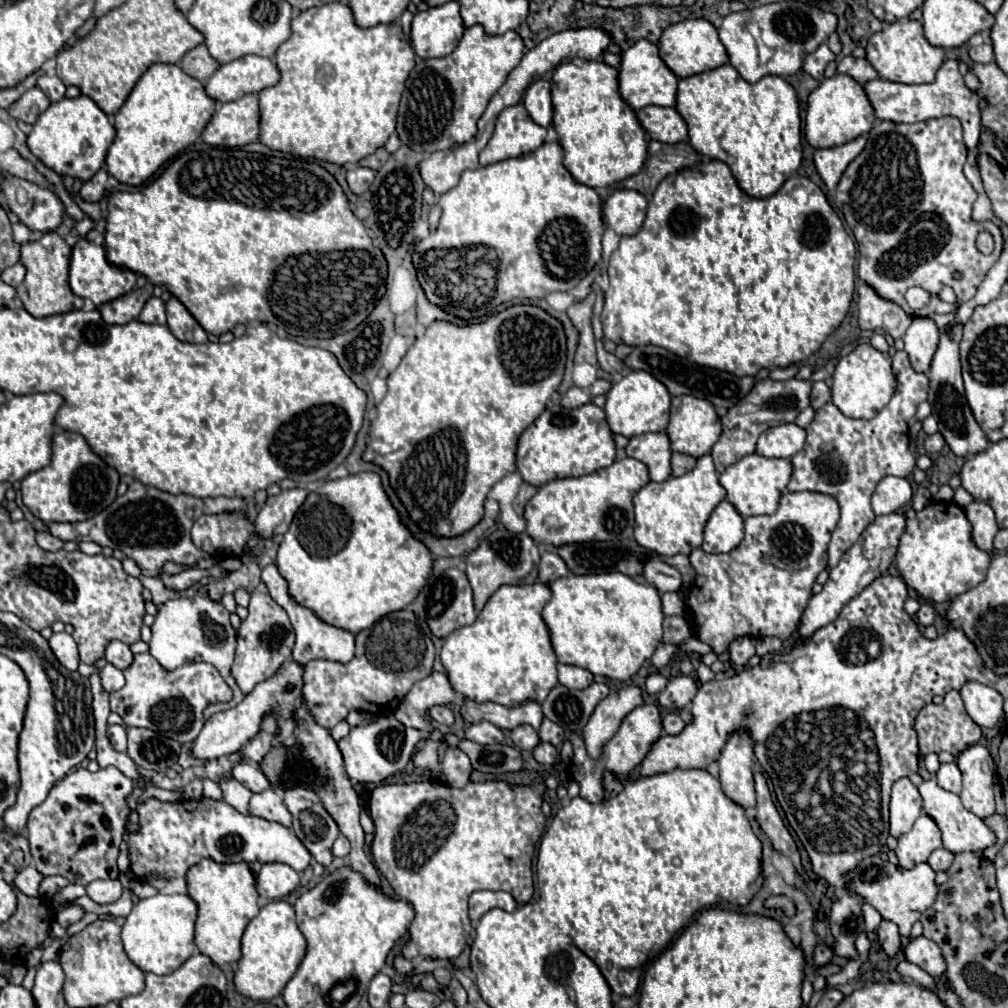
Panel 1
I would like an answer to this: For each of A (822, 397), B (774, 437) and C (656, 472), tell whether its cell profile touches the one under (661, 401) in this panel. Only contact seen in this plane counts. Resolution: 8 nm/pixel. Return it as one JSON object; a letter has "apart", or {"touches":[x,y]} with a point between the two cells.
{"A":"apart","B":"apart","C":{"touches":[647,432]}}

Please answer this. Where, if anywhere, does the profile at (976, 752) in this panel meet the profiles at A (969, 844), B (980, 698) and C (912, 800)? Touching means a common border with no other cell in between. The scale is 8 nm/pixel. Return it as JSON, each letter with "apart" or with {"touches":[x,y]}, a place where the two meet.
{"A":{"touches":[968,809]},"B":"apart","C":"apart"}

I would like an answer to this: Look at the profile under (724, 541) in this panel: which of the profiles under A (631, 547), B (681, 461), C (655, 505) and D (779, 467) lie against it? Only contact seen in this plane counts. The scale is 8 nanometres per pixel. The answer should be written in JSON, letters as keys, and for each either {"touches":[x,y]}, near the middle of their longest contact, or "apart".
{"A":"apart","B":"apart","C":{"touches":[707,520]},"D":{"touches":[735,507]}}

